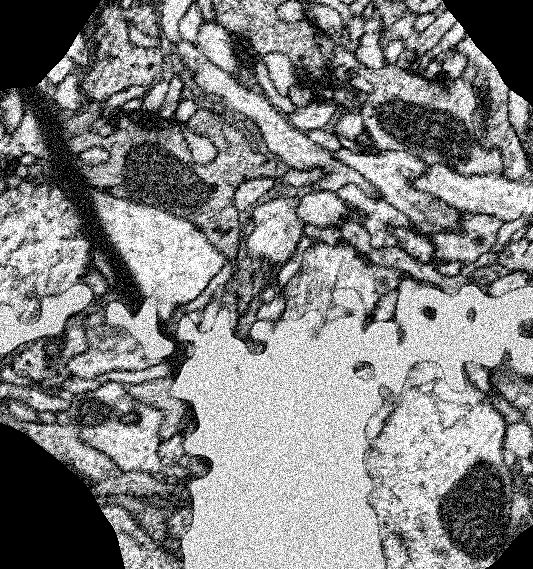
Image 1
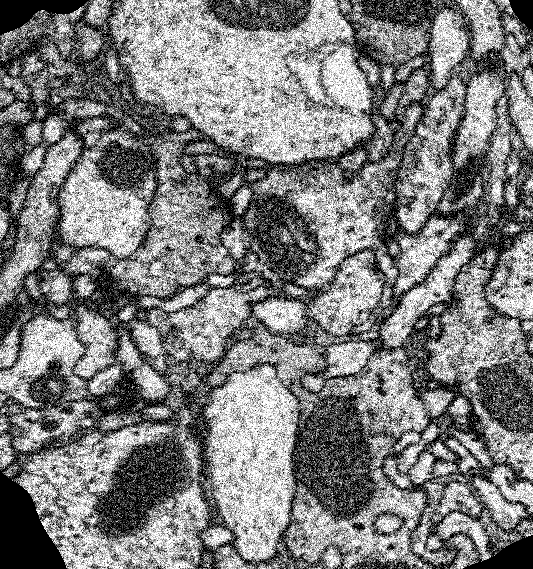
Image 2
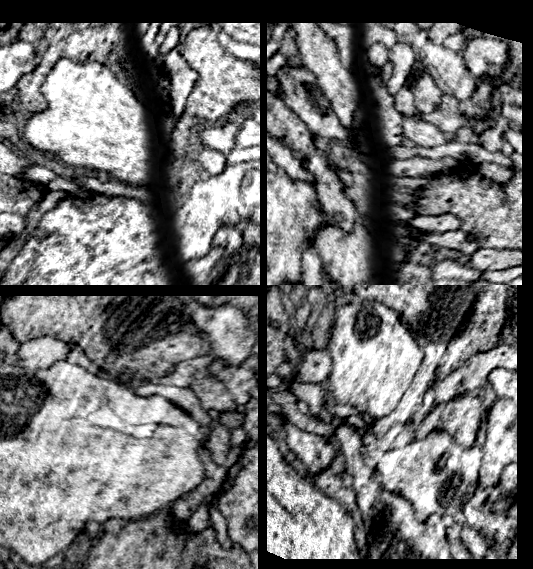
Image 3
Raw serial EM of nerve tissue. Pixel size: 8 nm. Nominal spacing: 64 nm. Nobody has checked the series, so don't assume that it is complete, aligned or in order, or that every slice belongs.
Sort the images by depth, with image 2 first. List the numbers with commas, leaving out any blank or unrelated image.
2, 3, 1

